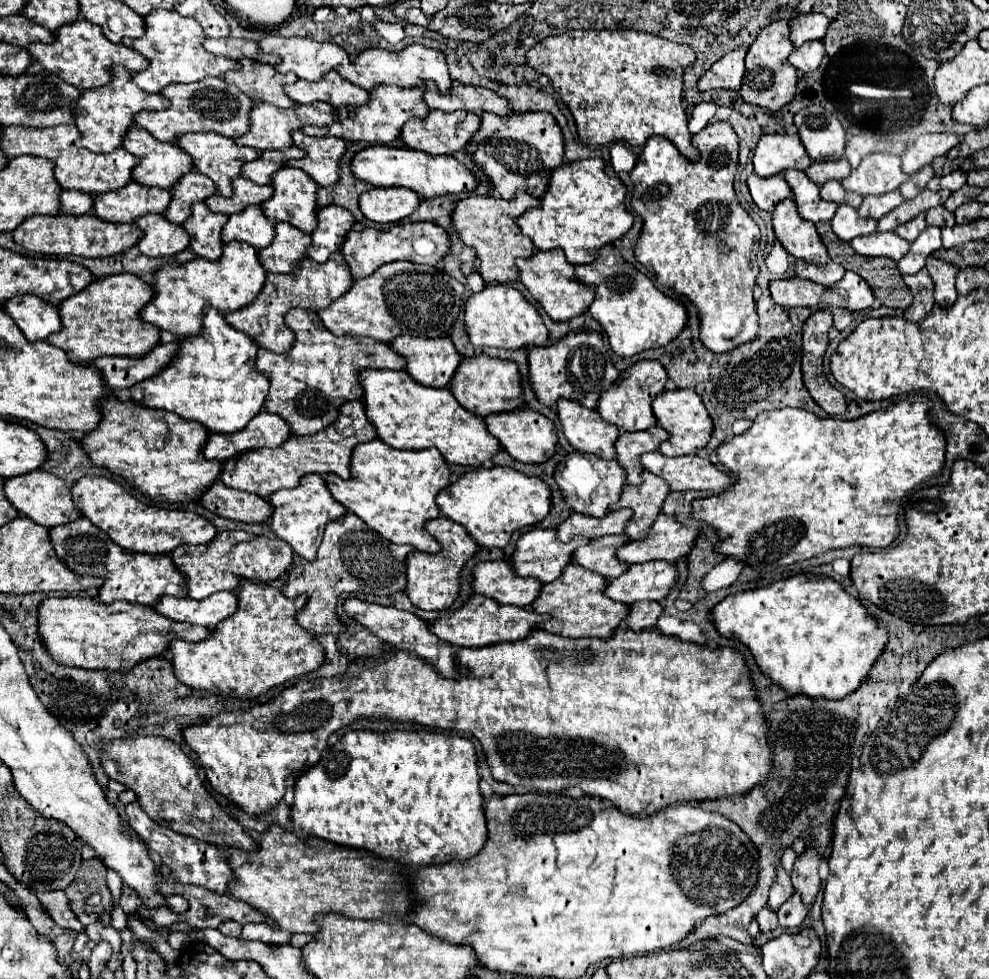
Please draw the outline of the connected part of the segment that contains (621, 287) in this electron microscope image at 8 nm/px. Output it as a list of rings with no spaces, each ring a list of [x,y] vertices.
[[[613,245],[601,247],[591,265],[581,265],[575,269],[581,283],[595,287],[595,299],[589,305],[587,313],[601,323],[609,337],[611,349],[619,357],[631,357],[645,349],[663,347],[685,327],[685,307],[655,289],[651,279],[637,271],[633,265],[625,263]]]

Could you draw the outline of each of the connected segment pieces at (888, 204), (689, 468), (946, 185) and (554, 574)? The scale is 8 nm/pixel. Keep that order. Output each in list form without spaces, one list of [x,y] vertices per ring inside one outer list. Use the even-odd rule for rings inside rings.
[[[889,191],[889,195],[879,195],[879,197],[865,197],[861,207],[857,209],[861,217],[871,217],[871,219],[881,219],[895,207],[903,203],[903,197],[899,191]]]
[[[655,451],[641,455],[641,463],[647,471],[663,477],[671,491],[723,491],[731,483],[727,473],[719,471],[707,457],[699,455],[665,457]]]
[[[953,171],[953,173],[945,175],[945,177],[941,177],[939,185],[941,185],[941,189],[957,191],[957,189],[961,189],[965,185],[965,179],[967,179],[967,175],[963,171]]]
[[[531,529],[519,537],[509,563],[519,577],[533,577],[541,583],[555,581],[571,561],[573,551],[589,539],[573,537],[569,543],[557,539],[553,529]]]

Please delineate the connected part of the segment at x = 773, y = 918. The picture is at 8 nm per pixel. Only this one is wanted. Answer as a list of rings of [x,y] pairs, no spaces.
[[[763,907],[759,913],[757,913],[757,921],[759,921],[759,929],[761,933],[767,933],[771,929],[777,927],[777,913],[769,907]]]

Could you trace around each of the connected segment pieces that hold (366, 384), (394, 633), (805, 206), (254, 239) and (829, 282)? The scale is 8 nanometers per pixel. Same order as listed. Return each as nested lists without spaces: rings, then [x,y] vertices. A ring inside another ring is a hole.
[[[361,369],[363,403],[369,423],[377,429],[383,443],[395,449],[429,449],[437,447],[447,463],[479,467],[499,451],[499,441],[487,431],[485,421],[463,409],[447,387],[425,387],[405,371]]]
[[[355,597],[345,599],[343,609],[345,609],[345,613],[351,619],[355,619],[361,627],[365,627],[371,635],[375,635],[377,639],[381,639],[385,645],[391,645],[391,647],[403,649],[403,651],[411,651],[411,653],[415,651],[421,659],[425,659],[427,663],[431,663],[437,669],[439,675],[453,677],[453,675],[459,673],[457,667],[455,667],[455,651],[453,651],[453,647],[445,645],[441,639],[437,639],[429,631],[427,623],[423,619],[419,619],[417,615],[401,611],[401,609],[395,609],[395,607],[383,607],[383,605],[367,603],[367,601],[361,601],[361,599],[355,599]]]
[[[789,169],[789,171],[783,173],[783,177],[789,183],[789,187],[795,195],[799,215],[805,221],[819,223],[819,221],[831,221],[833,219],[837,205],[835,203],[825,203],[819,197],[819,185],[811,183],[803,171]]]
[[[257,205],[245,207],[245,211],[229,217],[221,231],[223,243],[245,241],[257,249],[263,249],[271,243],[275,235],[275,223],[263,219],[263,211]]]
[[[797,261],[795,273],[801,279],[815,281],[815,283],[819,283],[823,287],[833,287],[833,283],[843,279],[845,269],[841,265],[837,265],[837,263],[833,263],[833,261],[829,261],[825,267],[817,267],[817,265],[811,265],[811,263],[805,263],[805,261]]]

